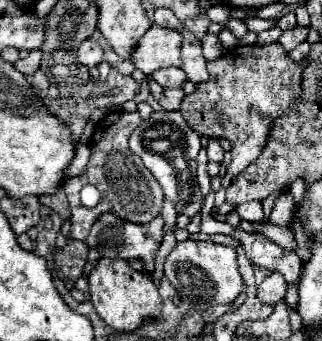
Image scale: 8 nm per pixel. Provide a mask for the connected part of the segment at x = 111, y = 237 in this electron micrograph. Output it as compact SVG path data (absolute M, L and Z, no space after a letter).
M104 213L92 225L86 243L90 249L96 249L102 257L110 257L110 259L116 259L116 257L138 259L140 257L144 261L146 271L152 273L154 271L154 255L162 243L162 225L164 225L164 219L160 215L156 219L152 219L150 223L138 225L138 223L130 223L130 221L120 219L116 213Z

